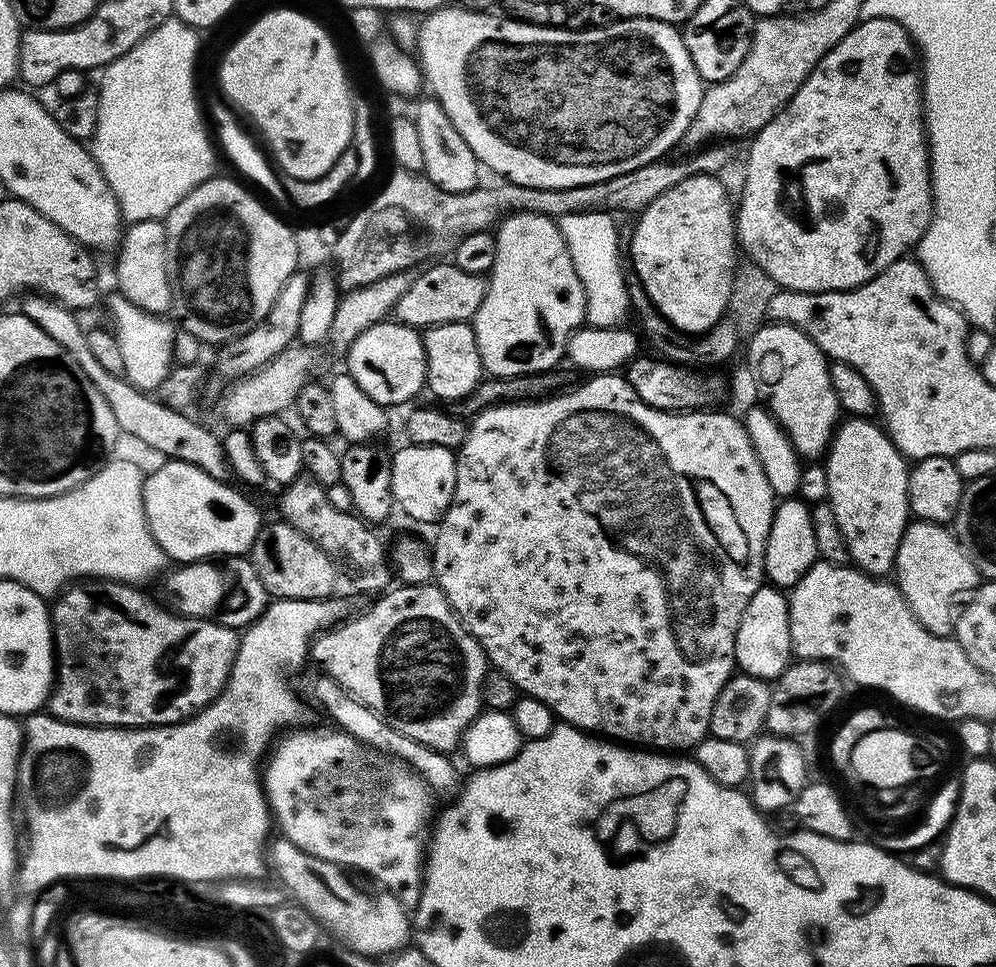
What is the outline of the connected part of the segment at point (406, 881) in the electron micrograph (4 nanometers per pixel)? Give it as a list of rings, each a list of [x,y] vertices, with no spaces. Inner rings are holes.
[[[304,727],[279,737],[280,745],[278,740],[276,753],[274,748],[262,772],[268,806],[275,823],[277,820],[284,831],[281,832],[283,839],[294,842],[294,846],[306,850],[306,854],[314,854],[314,858],[334,862],[348,870],[357,868],[373,876],[380,883],[377,885],[396,893],[405,905],[415,905],[422,891],[426,829],[429,827],[428,815],[432,812],[433,793],[422,777],[403,761],[368,748],[348,732]]]

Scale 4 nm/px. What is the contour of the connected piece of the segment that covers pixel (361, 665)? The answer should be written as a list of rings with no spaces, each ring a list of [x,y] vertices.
[[[435,583],[396,587],[373,599],[376,601],[361,616],[353,615],[321,632],[312,641],[310,656],[320,663],[319,671],[323,675],[338,682],[338,686],[362,702],[362,706],[374,710],[374,714],[390,722],[394,730],[410,734],[414,742],[422,742],[439,752],[451,753],[452,748],[461,747],[464,731],[484,708],[484,675],[490,667],[488,657]]]

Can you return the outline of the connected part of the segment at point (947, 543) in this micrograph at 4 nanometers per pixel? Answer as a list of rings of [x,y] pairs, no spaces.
[[[913,519],[902,534],[894,576],[897,576],[900,592],[916,621],[935,636],[953,635],[956,595],[971,593],[978,584],[976,566],[963,544],[945,525],[932,524],[929,520]]]

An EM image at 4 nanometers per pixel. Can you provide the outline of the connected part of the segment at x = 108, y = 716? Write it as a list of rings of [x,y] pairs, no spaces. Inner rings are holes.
[[[85,578],[79,582],[69,583],[64,591],[55,597],[54,603],[56,605],[54,603],[51,605],[50,615],[52,617],[52,643],[56,649],[56,679],[53,683],[52,695],[48,698],[46,708],[57,720],[65,720],[67,724],[86,724],[102,728],[151,728],[161,724],[179,724],[182,720],[192,720],[203,708],[207,708],[219,696],[221,690],[224,688],[224,684],[228,680],[230,670],[234,666],[234,658],[240,649],[241,633],[235,628],[227,628],[224,624],[218,624],[215,620],[199,620],[196,616],[186,616],[176,610],[171,612],[170,609],[163,608],[158,601],[151,600],[146,593],[139,592],[140,590],[139,587],[131,584],[121,584],[119,580],[93,580],[91,578]]]

